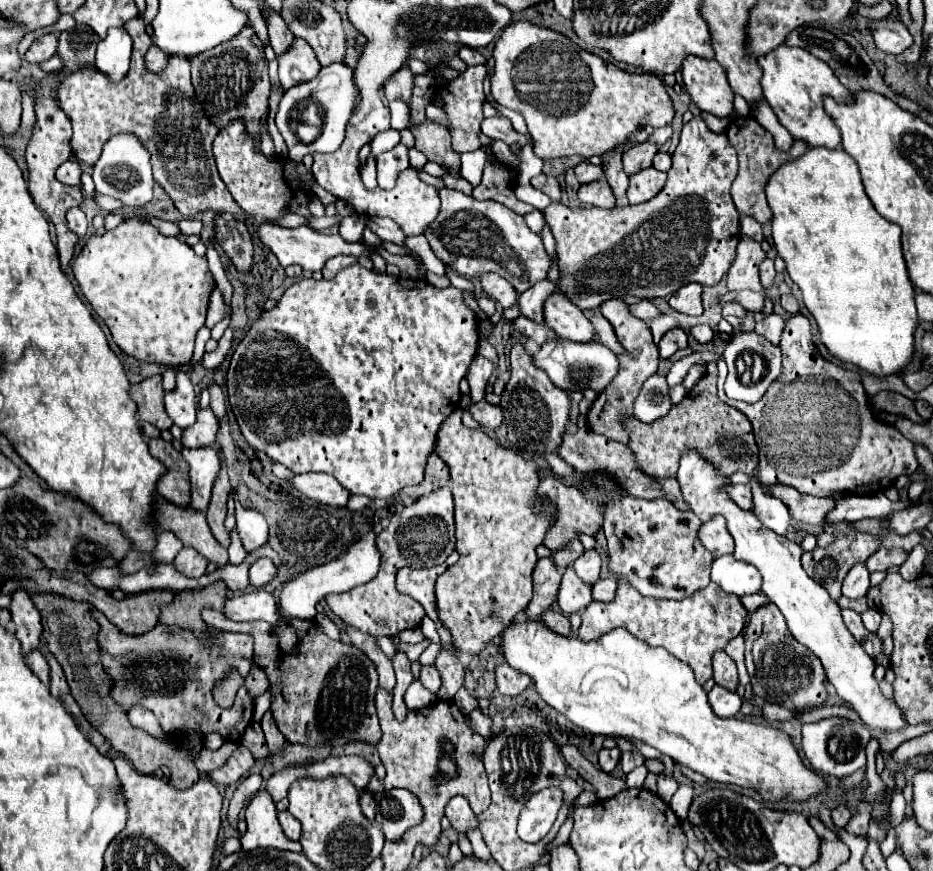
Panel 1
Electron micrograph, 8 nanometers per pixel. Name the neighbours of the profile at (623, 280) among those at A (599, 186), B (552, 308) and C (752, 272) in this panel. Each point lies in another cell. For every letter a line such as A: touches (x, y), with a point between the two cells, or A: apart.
A: touches (600, 207)
B: touches (571, 301)
C: touches (734, 256)

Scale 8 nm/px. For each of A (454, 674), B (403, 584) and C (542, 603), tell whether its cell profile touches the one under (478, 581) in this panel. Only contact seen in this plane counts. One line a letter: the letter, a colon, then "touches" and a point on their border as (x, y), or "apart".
A: touches (451, 650)
B: touches (436, 610)
C: touches (532, 586)

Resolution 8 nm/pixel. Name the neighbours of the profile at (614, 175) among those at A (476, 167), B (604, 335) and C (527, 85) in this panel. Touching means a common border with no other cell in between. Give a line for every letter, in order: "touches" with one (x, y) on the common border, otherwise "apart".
A: apart
B: apart
C: touches (612, 150)

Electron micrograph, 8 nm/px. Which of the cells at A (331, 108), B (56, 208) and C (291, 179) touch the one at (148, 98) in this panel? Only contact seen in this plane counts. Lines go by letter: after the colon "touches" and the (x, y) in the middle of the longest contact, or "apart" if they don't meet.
A: apart
B: touches (65, 114)
C: touches (223, 181)

